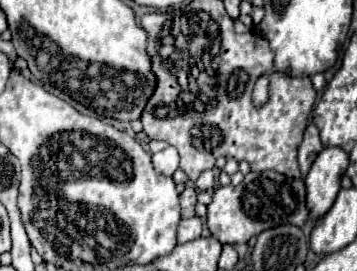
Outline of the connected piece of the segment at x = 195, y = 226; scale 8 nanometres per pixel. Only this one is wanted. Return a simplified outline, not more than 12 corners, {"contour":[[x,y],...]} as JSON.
{"contour":[[198,216],[182,218],[178,224],[178,244],[202,234]]}

